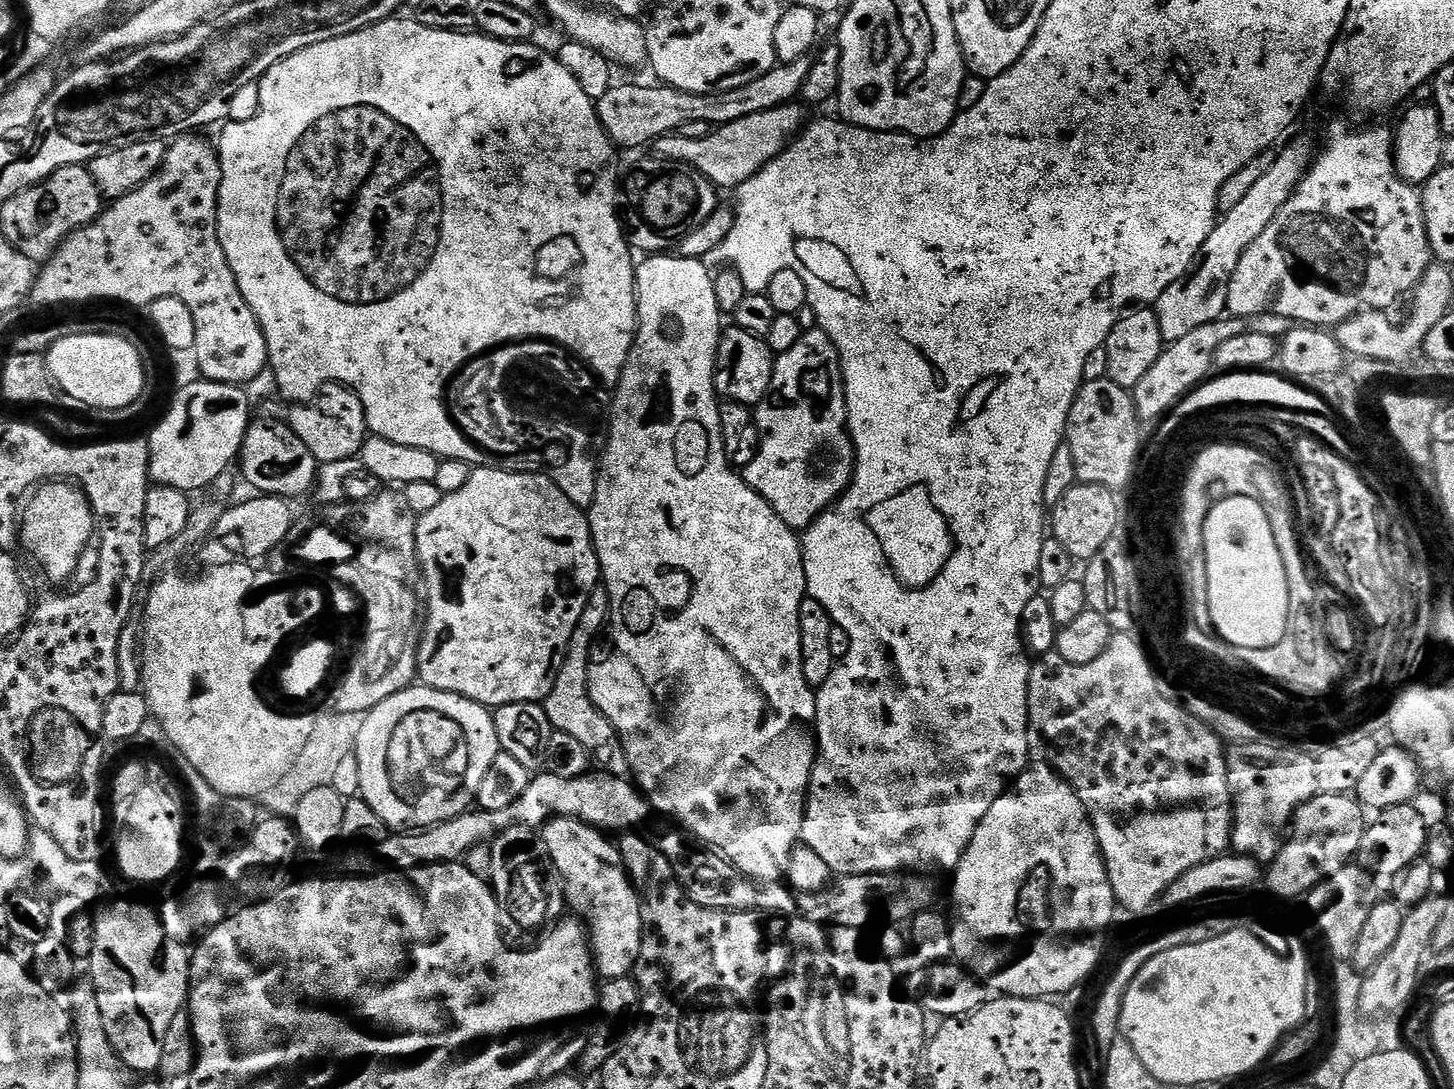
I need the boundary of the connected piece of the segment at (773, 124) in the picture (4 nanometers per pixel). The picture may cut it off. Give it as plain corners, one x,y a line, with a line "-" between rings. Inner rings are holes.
796,102
762,110
762,114
750,114
750,118
738,118
738,122
719,125
709,131
706,138
691,140
679,134
662,136
655,141
655,155
662,160
687,164
689,168
701,172
717,189
735,190
742,182
754,178
754,174
766,167
779,152
783,152
786,142
791,141
805,127
803,110

